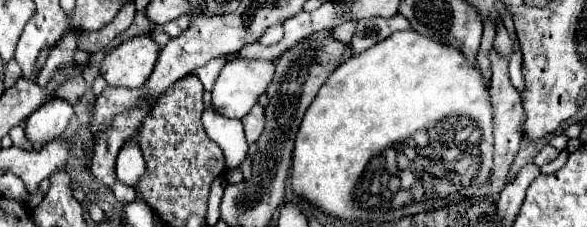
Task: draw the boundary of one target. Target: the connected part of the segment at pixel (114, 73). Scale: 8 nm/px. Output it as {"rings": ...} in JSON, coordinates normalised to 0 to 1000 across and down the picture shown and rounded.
{"rings":[[[232,154],[198,198],[174,269],[174,339],[191,383],[235,392],[256,339],[273,198],[256,154]]]}

